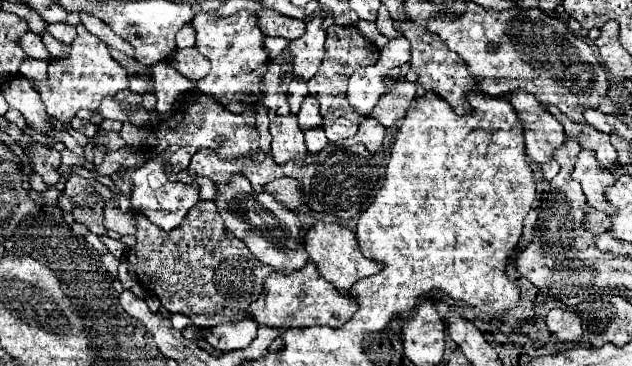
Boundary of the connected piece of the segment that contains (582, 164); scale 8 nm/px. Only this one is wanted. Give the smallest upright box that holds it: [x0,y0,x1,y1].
[573,149,616,215]

